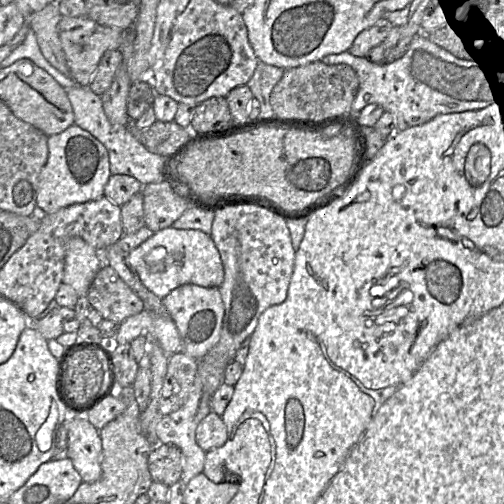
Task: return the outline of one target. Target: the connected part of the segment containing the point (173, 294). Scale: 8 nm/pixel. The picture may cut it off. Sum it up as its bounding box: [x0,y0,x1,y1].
[162,284,224,360]

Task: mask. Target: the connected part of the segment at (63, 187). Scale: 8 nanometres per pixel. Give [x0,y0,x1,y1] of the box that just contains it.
[37,124,110,214]

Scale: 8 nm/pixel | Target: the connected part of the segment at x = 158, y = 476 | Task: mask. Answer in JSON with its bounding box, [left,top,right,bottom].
[148,444,183,486]

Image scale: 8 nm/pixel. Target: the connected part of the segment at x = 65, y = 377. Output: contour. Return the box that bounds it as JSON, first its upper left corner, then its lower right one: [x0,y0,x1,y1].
[62,349,103,404]

